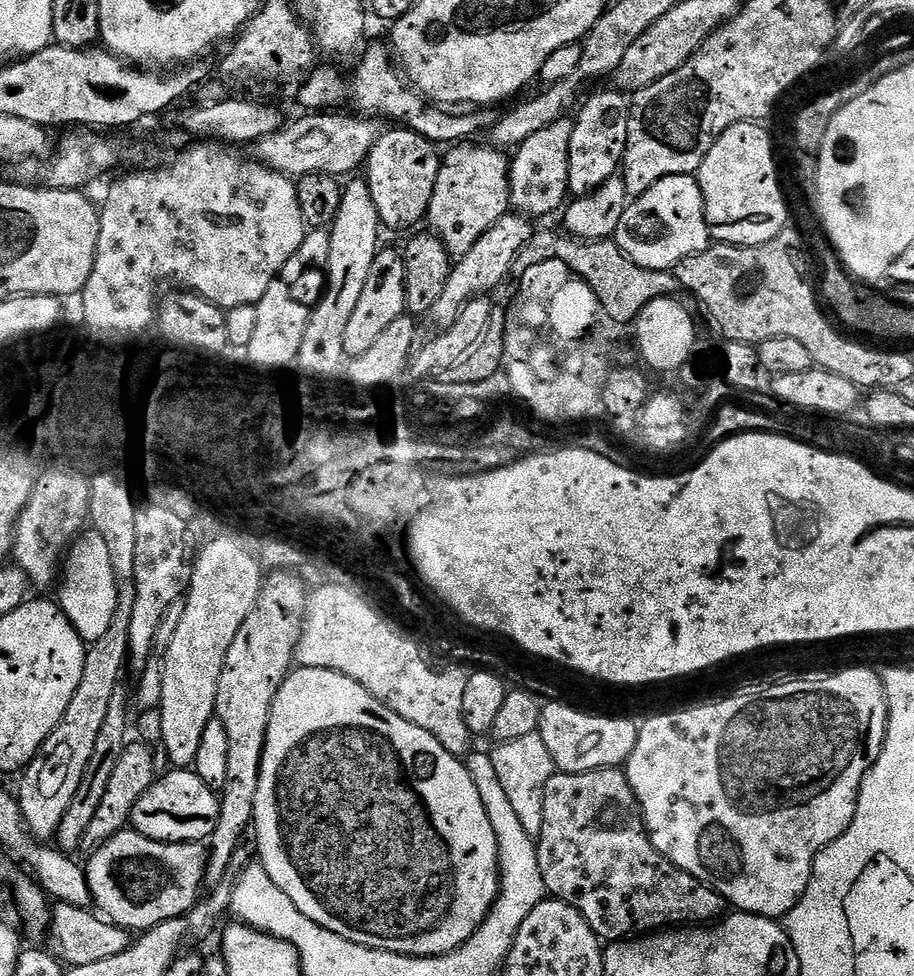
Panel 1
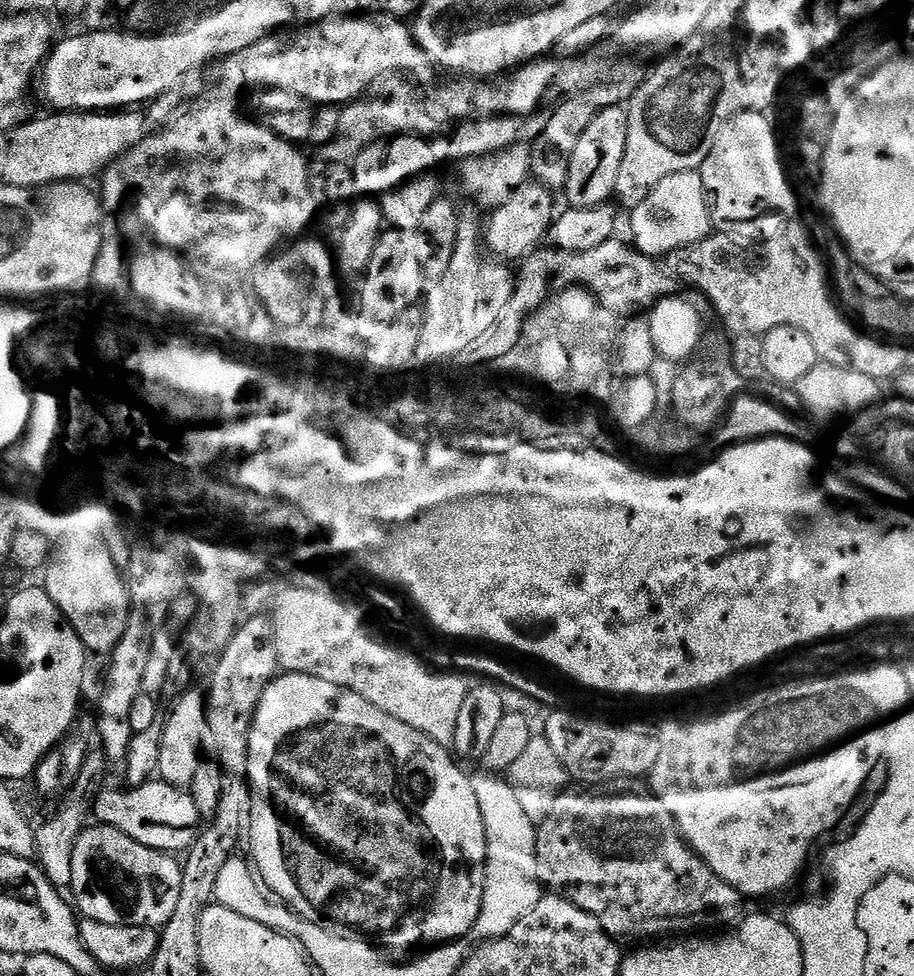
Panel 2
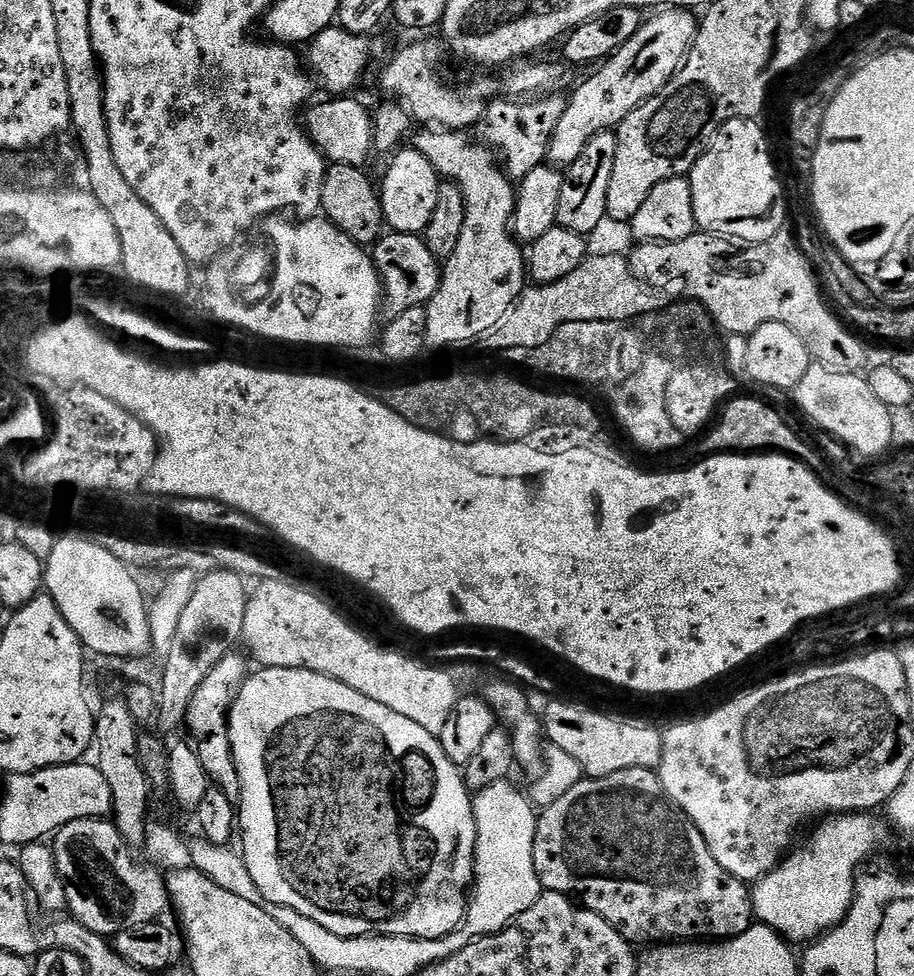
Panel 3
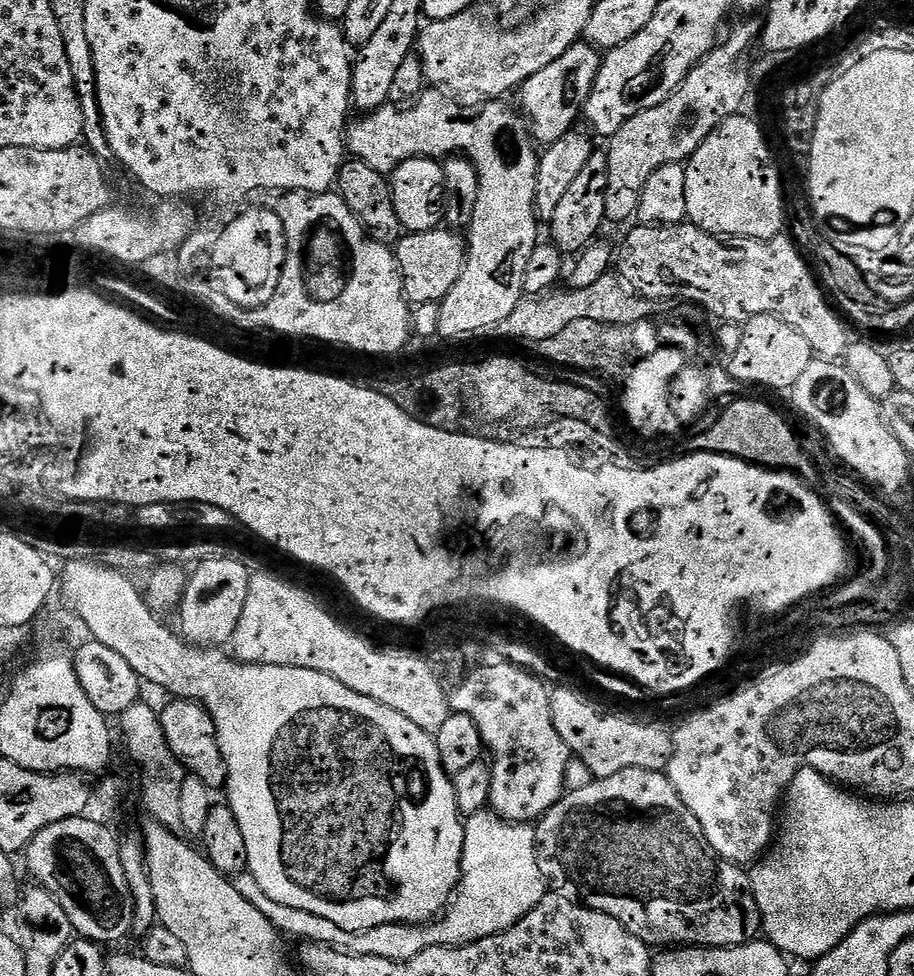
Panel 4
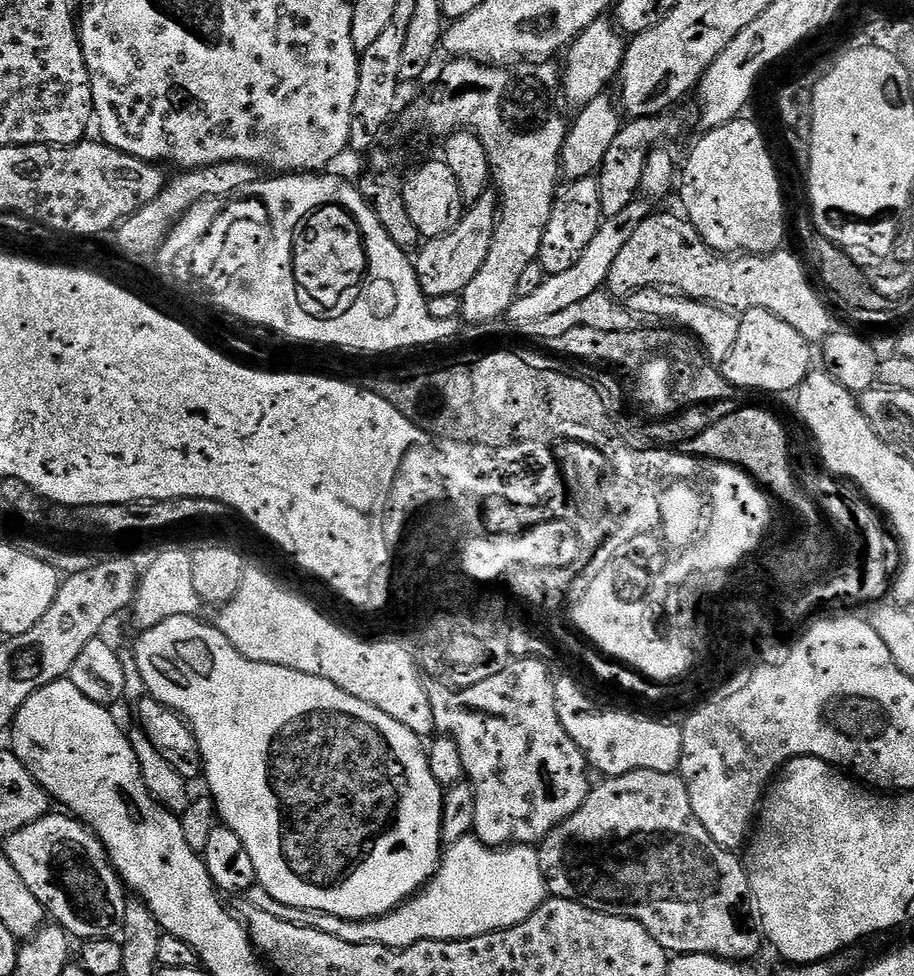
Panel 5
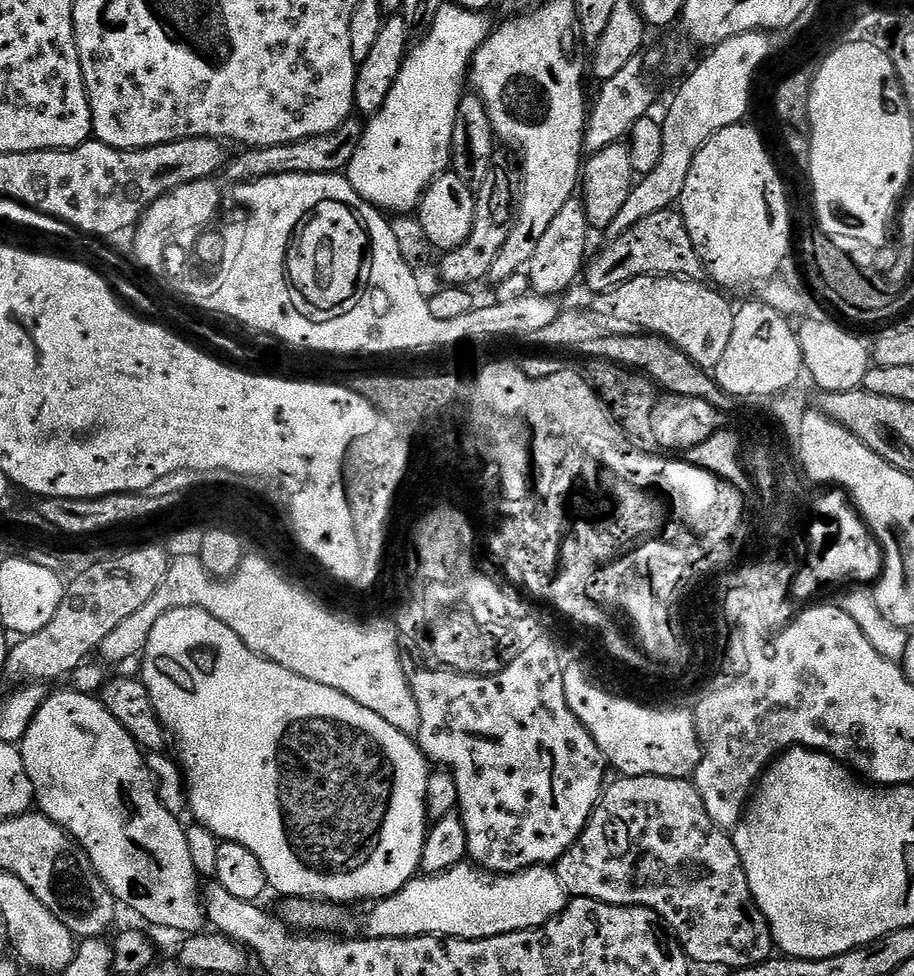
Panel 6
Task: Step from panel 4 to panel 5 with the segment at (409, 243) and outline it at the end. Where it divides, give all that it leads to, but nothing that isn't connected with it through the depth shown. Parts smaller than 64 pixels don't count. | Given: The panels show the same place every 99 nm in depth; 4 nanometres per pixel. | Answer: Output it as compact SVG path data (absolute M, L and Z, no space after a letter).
M489 190L465 211L464 217L460 219L458 226L454 226L454 230L450 230L439 240L424 240L419 245L414 256L414 267L420 289L425 296L460 296L466 286L470 286L470 281L478 275L478 270L482 270L482 265L486 262L499 214L500 201L497 193Z

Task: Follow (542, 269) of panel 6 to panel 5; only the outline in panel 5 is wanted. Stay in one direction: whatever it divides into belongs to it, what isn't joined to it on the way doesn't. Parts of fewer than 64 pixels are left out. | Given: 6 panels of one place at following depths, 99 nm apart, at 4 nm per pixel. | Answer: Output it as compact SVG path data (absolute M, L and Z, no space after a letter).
M587 176L567 181L559 189L550 214L550 222L546 222L546 234L542 234L538 262L544 267L545 273L553 276L570 270L570 266L574 266L578 258L582 258L586 246L590 246L594 234L598 234L600 222L603 219L605 219L605 214L602 210L599 179L596 176Z

